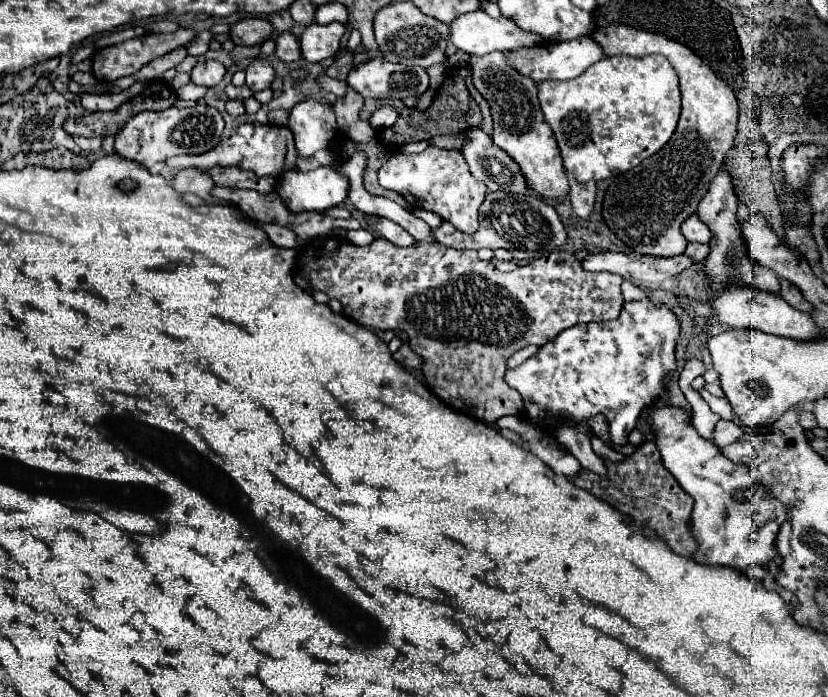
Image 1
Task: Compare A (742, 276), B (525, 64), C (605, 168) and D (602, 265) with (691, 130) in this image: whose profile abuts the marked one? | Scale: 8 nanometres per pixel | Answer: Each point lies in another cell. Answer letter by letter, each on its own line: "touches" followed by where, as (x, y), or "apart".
A: touches (707, 190)
B: touches (598, 44)
C: touches (679, 93)
D: touches (656, 256)

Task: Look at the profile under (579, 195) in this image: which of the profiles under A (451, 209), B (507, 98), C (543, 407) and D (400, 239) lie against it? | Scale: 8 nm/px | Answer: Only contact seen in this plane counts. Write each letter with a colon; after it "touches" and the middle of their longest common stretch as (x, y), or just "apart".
A: apart
B: touches (568, 184)
C: apart
D: apart

